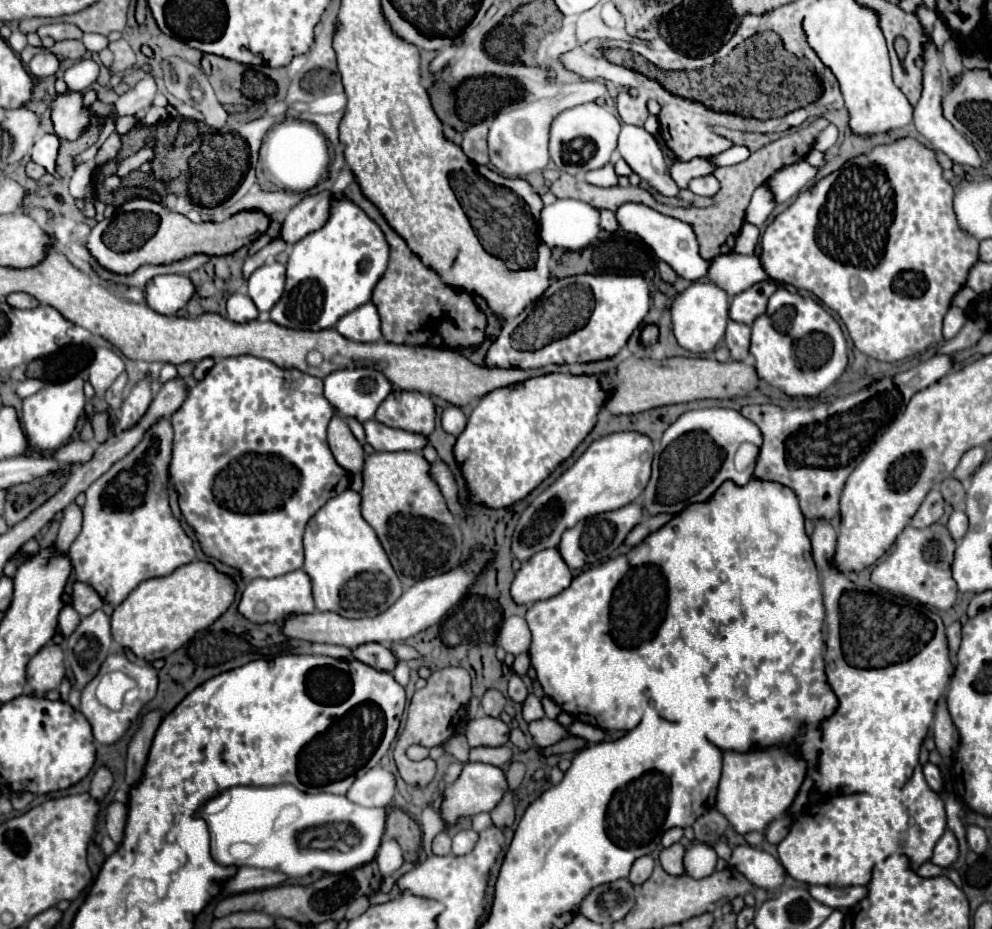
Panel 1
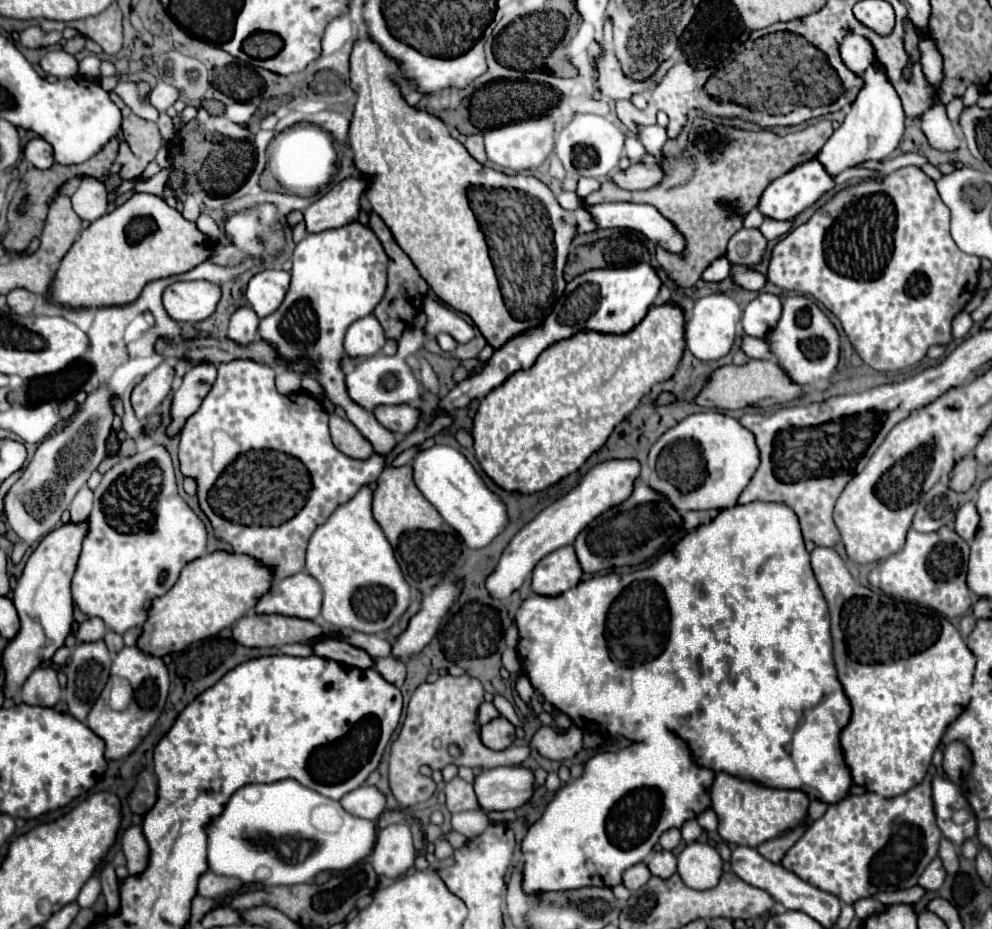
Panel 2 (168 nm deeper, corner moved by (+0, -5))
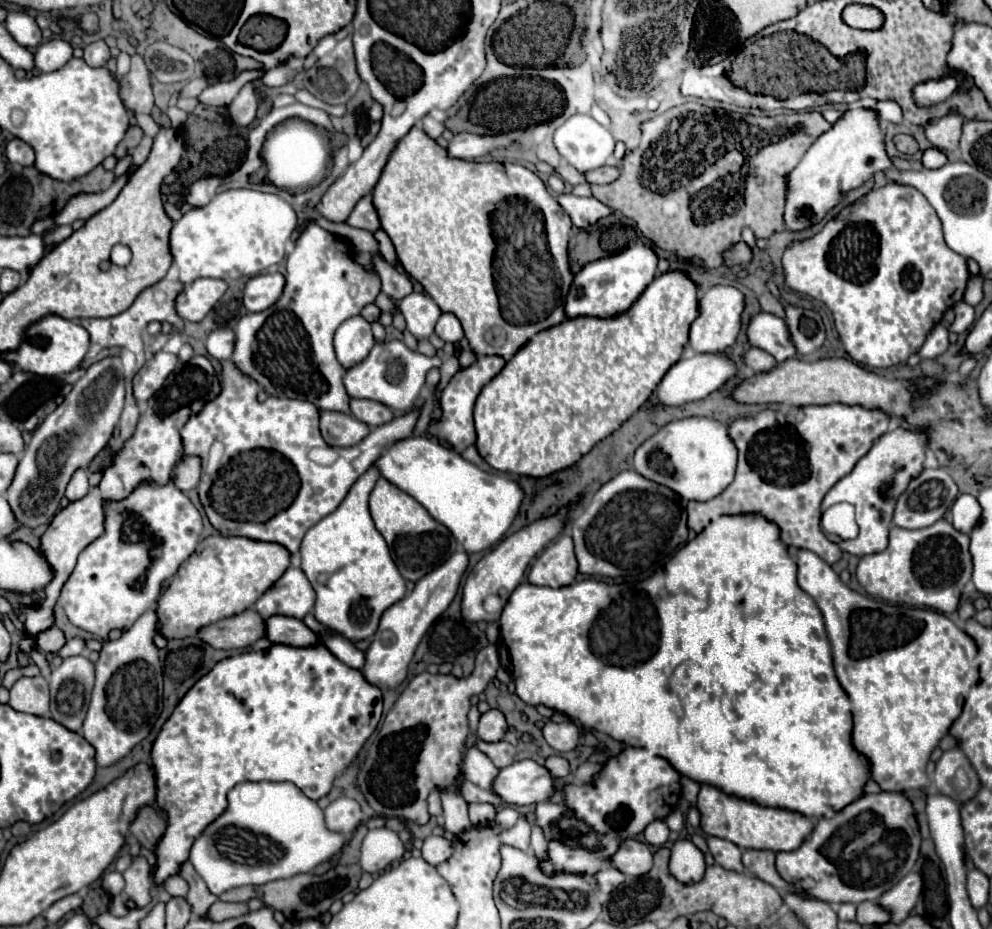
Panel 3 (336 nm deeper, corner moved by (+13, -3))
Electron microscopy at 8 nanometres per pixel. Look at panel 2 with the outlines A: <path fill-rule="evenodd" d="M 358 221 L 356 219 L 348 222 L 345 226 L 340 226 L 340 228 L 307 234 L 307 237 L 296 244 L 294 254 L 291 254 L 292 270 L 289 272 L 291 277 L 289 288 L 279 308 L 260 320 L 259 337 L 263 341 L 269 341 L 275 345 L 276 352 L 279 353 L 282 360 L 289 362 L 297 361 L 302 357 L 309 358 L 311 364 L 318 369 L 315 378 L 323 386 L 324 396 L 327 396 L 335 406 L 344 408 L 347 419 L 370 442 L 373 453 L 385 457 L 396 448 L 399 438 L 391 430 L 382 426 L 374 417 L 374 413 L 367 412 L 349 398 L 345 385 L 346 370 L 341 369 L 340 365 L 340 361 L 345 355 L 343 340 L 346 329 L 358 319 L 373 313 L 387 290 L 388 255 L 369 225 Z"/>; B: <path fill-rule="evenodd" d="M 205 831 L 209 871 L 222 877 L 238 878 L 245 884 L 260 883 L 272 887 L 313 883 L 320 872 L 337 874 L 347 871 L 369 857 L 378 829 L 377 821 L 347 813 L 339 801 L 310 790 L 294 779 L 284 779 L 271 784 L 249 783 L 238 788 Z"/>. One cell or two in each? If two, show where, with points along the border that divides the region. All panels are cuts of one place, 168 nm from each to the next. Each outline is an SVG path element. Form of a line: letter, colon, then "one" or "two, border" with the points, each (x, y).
A: one
B: one

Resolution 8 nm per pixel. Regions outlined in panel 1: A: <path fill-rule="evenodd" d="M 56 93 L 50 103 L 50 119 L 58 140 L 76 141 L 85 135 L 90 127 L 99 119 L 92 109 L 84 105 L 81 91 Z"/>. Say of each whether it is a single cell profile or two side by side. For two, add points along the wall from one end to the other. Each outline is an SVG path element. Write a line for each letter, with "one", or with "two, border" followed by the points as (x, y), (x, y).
A: one

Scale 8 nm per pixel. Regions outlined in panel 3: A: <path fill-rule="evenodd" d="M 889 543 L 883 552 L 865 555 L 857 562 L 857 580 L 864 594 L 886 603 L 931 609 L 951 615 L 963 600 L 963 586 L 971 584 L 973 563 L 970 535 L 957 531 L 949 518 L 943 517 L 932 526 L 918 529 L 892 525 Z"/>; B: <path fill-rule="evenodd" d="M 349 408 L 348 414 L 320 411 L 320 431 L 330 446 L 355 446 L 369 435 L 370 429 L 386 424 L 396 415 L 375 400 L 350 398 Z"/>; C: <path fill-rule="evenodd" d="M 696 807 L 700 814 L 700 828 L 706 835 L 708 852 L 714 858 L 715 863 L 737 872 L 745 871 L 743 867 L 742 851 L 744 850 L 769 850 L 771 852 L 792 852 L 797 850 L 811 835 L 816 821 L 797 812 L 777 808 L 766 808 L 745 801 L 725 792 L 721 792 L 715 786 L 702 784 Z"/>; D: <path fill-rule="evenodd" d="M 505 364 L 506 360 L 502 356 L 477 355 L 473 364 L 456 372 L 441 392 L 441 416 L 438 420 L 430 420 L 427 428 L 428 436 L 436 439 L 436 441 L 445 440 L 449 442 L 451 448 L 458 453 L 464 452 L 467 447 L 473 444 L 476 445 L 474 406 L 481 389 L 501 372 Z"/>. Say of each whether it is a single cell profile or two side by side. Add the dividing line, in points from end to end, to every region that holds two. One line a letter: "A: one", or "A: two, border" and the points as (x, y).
A: one
B: two, border (349, 413), (363, 421), (370, 428)
C: two, border (706, 836), (715, 835), (728, 839), (741, 851)
D: one

